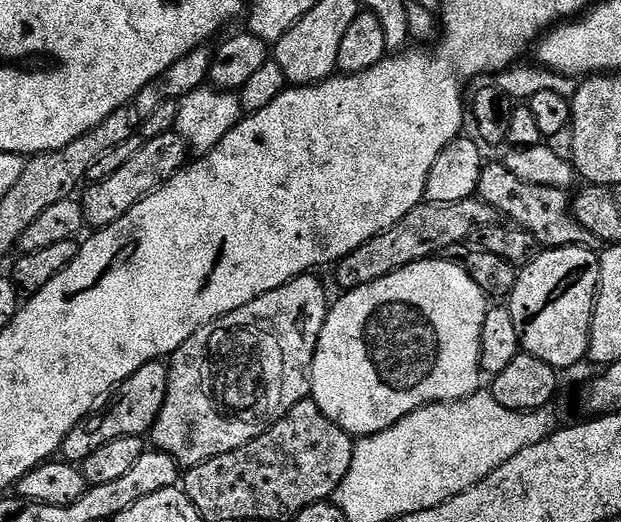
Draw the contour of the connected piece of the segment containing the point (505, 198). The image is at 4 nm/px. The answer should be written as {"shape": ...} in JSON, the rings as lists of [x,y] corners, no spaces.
{"shape":[[[502,162],[485,163],[482,178],[478,178],[476,196],[491,206],[505,221],[534,234],[537,243],[545,249],[588,247],[596,250],[601,247],[600,240],[576,220],[569,193],[565,189],[522,182],[522,178],[518,178],[518,174],[510,174],[510,170]]]}

